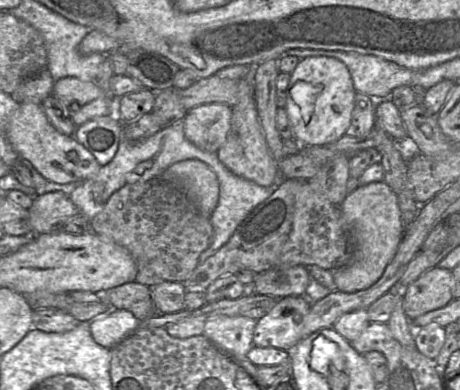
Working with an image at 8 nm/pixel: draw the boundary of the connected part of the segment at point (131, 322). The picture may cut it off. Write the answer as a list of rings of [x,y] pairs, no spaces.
[[[111,309],[105,316],[89,321],[90,331],[97,344],[113,348],[135,332],[142,322],[127,310]]]

